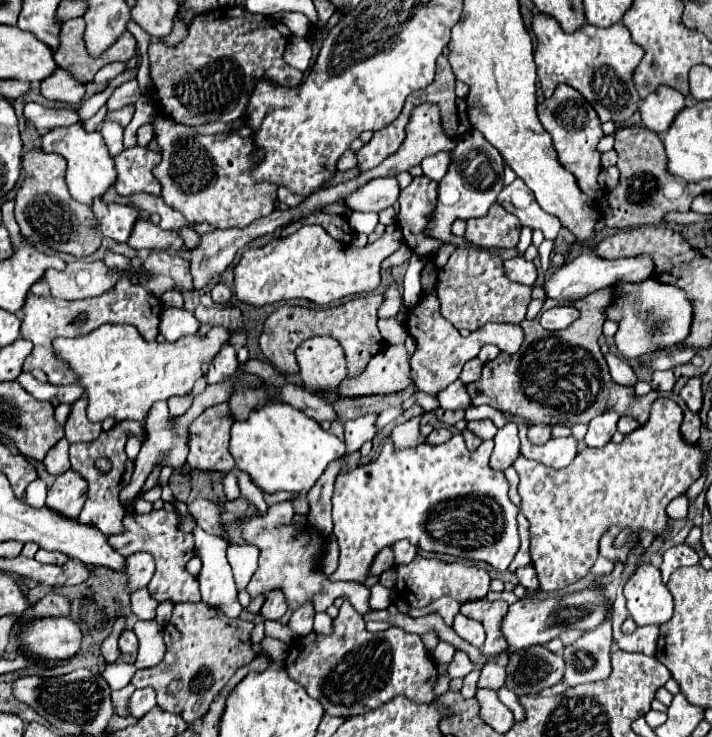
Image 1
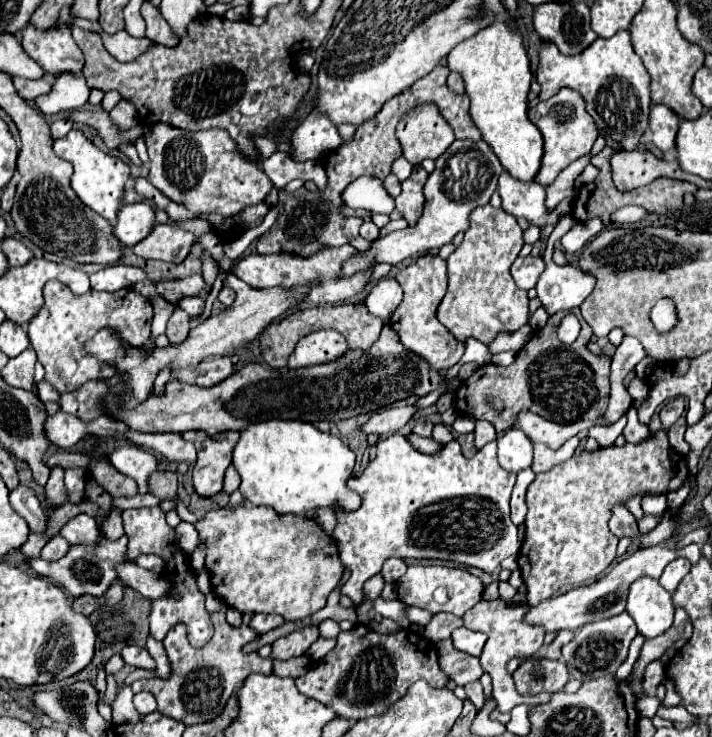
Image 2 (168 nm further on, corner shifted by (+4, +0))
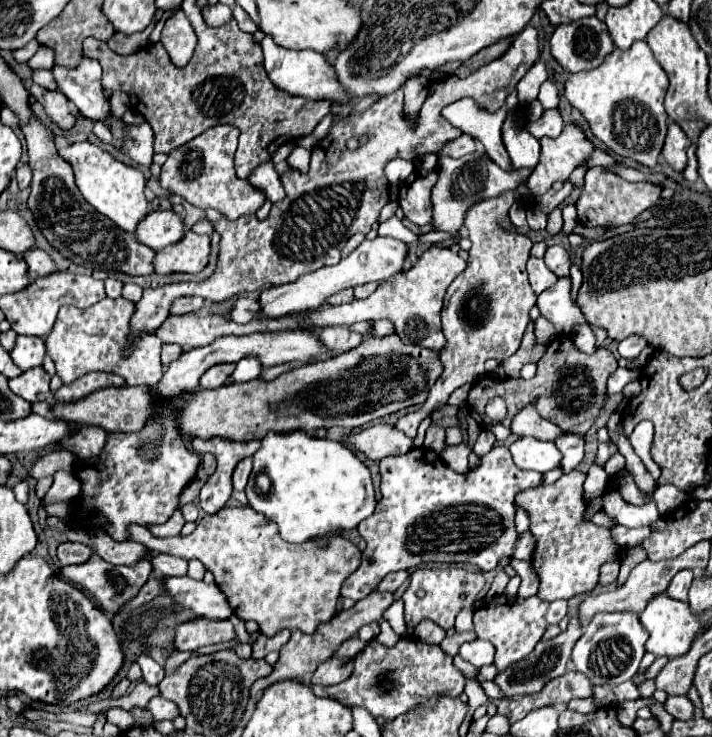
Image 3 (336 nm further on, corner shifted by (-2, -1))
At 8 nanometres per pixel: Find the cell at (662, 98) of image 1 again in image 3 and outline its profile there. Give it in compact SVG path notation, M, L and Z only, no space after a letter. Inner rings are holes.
M670 121L666 141L662 147L662 157L668 161L668 165L674 171L682 171L686 167L686 149L688 147L690 147L690 139L686 137L686 133L674 121Z

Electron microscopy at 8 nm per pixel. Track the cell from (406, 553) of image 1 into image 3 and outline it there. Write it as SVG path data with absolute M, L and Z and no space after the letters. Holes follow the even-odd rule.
M394 571L394 573L388 573L382 583L378 585L378 591L396 591L404 581L408 579L408 571Z

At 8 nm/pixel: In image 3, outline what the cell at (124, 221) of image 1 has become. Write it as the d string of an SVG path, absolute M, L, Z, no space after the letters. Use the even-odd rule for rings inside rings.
M150 211L136 227L134 235L140 243L150 249L164 249L174 241L182 239L186 227L182 225L182 217L174 211Z

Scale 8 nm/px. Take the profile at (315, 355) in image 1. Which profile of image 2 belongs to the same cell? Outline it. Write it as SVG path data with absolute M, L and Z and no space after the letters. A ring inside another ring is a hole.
M318 330L304 336L288 360L288 368L306 368L336 360L348 350L348 342L336 330Z

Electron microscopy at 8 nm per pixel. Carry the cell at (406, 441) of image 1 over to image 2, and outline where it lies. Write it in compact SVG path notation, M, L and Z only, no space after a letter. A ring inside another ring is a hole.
M410 434L408 440L410 440L410 444L412 444L416 450L420 450L420 452L424 452L424 454L436 454L436 452L440 452L440 450L444 448L444 444L436 442L434 438L422 438L422 436Z

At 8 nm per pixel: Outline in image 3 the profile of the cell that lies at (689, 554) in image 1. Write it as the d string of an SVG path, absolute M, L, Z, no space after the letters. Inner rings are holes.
M682 569L678 575L674 575L674 579L670 581L666 593L678 601L688 601L688 589L692 585L692 571L690 569Z

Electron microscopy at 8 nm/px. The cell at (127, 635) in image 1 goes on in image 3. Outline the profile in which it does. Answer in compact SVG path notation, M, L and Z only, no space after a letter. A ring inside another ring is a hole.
M140 655L138 659L136 659L136 663L140 665L140 669L142 669L142 677L144 677L144 681L146 683L150 683L150 685L158 685L162 679L164 679L164 669L162 669L162 665L158 665L150 655Z

